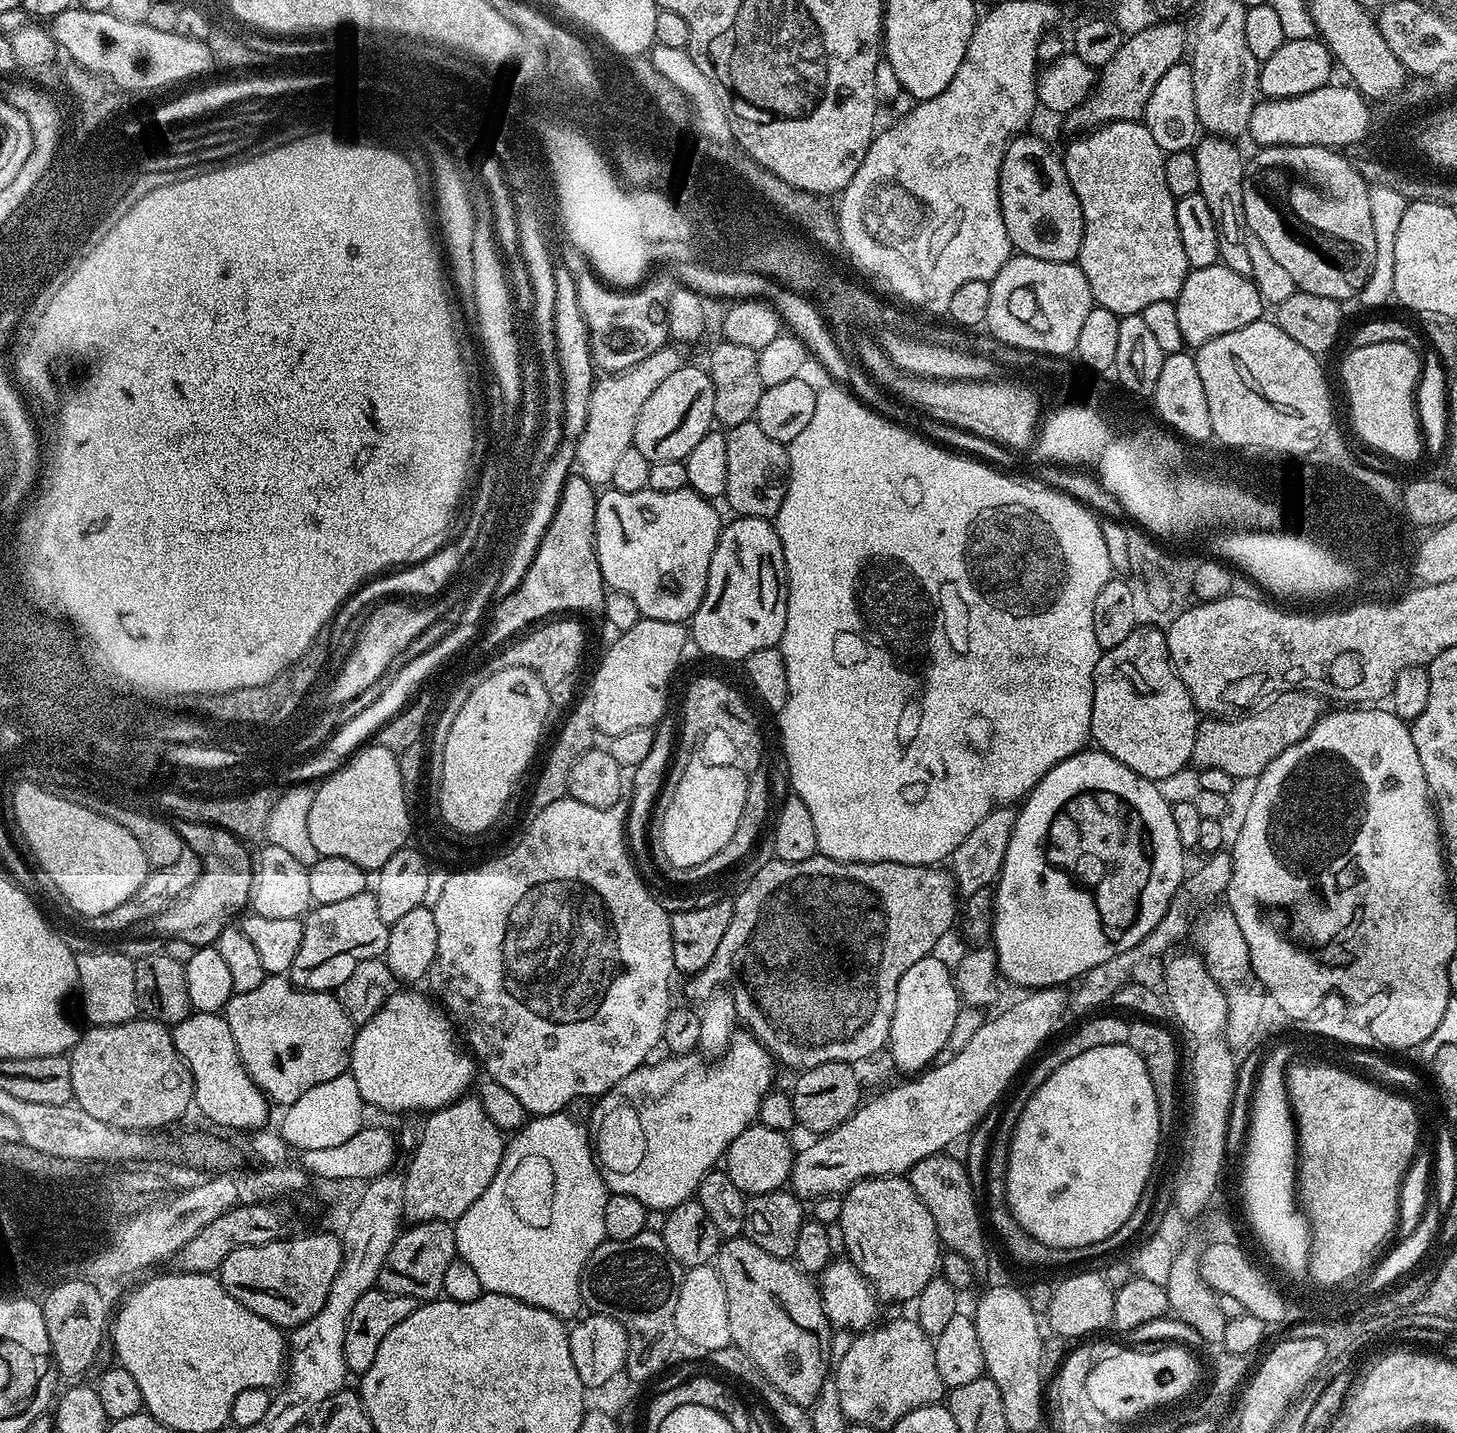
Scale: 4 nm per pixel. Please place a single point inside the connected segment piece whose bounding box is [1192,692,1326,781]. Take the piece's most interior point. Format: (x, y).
(1244, 747)

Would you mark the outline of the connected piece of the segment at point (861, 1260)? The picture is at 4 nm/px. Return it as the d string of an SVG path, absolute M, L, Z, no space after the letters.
M874 1176L870 1180L859 1180L842 1197L838 1230L844 1239L844 1248L848 1251L845 1252L847 1259L852 1261L883 1299L885 1296L888 1300L915 1301L916 1296L926 1290L926 1282L937 1275L942 1259L942 1245L938 1226L934 1226L934 1218L930 1218L930 1210L926 1210L914 1186L899 1176Z

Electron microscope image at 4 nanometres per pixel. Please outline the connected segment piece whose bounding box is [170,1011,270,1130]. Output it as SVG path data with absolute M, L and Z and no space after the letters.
M193 1011L182 1022L171 1025L174 1050L184 1059L192 1075L195 1107L212 1124L220 1128L252 1128L260 1130L268 1120L270 1101L242 1066L234 1046L234 1034L219 1012Z

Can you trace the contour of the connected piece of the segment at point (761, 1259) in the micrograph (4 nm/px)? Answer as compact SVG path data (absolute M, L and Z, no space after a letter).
M743 1235L725 1239L721 1243L720 1251L716 1254L714 1267L717 1274L722 1278L722 1286L726 1286L726 1310L730 1310L730 1338L732 1339L732 1344L741 1347L747 1354L750 1354L750 1358L754 1360L762 1376L766 1377L766 1379L776 1386L786 1398L790 1398L792 1402L803 1406L815 1405L826 1387L824 1379L827 1376L829 1379L830 1376L828 1351L832 1348L832 1332L834 1333L834 1328L833 1325L828 1323L828 1316L824 1312L824 1302L820 1299L820 1289L814 1283L813 1277L801 1270L792 1260L783 1260L774 1254L766 1254L766 1250L762 1250L762 1246L754 1246L754 1242L750 1242Z

